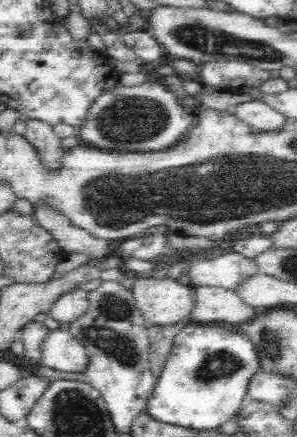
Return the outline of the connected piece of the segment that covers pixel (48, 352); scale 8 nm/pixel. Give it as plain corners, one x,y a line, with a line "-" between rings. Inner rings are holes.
48,330
41,347
41,365
59,372
81,372
86,370
86,349
69,331

